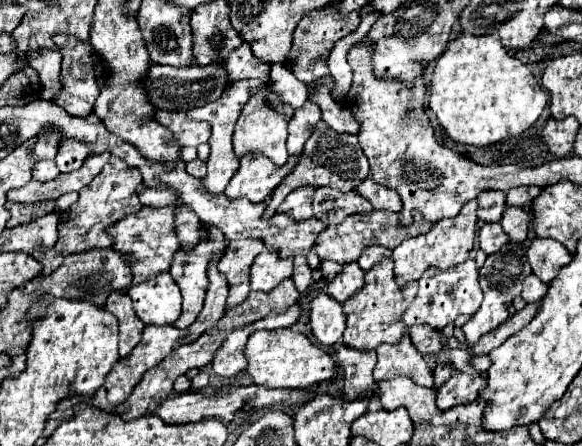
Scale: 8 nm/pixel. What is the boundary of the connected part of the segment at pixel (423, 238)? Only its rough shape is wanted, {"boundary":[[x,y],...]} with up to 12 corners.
{"boundary":[[477,201],[393,249],[399,285],[473,249]]}

